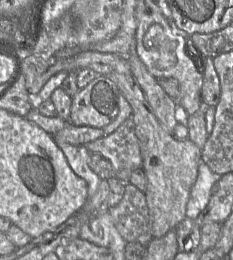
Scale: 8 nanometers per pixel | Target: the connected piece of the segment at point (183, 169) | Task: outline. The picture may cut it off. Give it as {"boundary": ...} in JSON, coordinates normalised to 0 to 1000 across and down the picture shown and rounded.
{"boundary":[[[481,281],[464,296],[506,335],[567,412],[579,515],[614,615],[609,654],[631,685],[618,731],[657,915],[704,908],[794,842],[815,735],[850,677],[863,573],[815,535],[764,538],[725,515],[661,442],[618,354],[562,281]]]}

